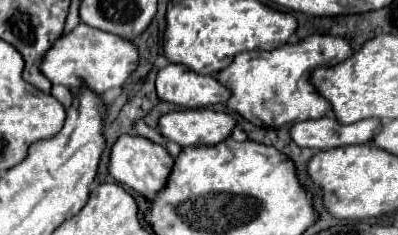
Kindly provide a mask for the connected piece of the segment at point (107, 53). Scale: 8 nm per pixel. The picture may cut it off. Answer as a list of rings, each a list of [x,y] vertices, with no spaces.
[[[78,23],[68,35],[54,41],[50,51],[46,53],[40,71],[52,81],[66,87],[78,87],[82,81],[98,91],[106,93],[108,89],[120,89],[126,79],[136,71],[136,65],[140,61],[138,49],[132,41],[124,41],[122,37],[116,37],[114,33],[106,33],[94,27],[88,27],[84,23]]]

